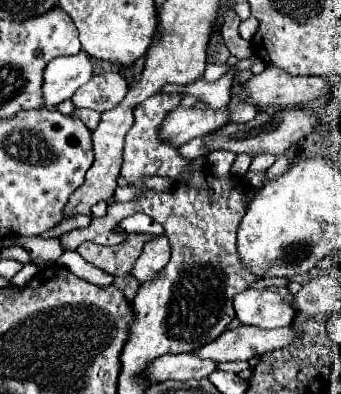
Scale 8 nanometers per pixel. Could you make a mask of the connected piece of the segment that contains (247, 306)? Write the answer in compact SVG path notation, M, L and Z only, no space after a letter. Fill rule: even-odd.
M269 288L246 289L234 295L234 311L240 323L250 323L258 327L286 325L292 317L290 303Z

